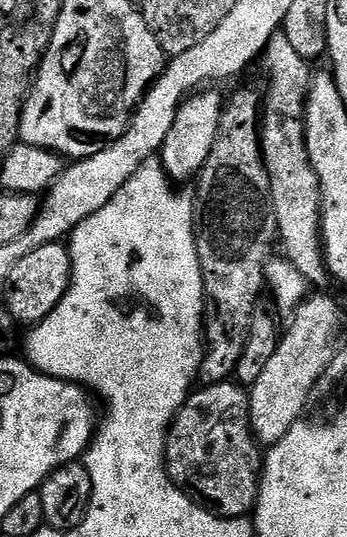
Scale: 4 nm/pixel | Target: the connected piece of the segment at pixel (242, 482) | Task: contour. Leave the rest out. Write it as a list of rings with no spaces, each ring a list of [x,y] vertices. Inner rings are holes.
[[[227,379],[190,392],[165,440],[165,468],[173,485],[215,518],[248,517],[257,506],[263,471],[263,448],[253,437],[248,391]]]

